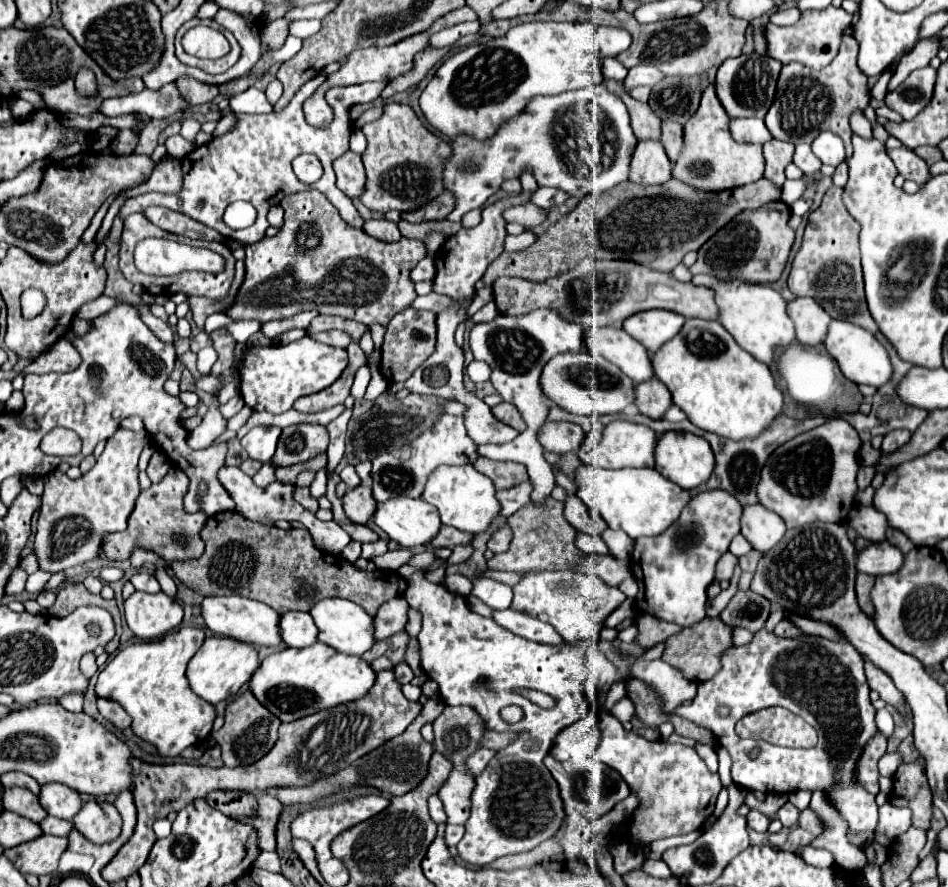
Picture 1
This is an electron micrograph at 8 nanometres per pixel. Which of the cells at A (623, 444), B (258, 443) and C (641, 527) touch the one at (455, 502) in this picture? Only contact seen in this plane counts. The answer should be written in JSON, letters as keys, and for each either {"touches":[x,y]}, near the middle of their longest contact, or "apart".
{"A":"apart","B":"apart","C":"apart"}

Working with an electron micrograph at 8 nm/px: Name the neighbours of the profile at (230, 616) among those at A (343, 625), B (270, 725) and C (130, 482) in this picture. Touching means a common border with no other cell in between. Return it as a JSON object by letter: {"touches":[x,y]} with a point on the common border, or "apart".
{"A":"apart","B":"apart","C":"apart"}

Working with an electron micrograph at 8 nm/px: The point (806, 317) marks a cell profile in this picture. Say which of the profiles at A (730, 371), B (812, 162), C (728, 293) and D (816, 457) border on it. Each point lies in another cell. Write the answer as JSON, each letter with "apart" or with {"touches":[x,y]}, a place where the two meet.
{"A":"apart","B":"apart","C":{"touches":[791,320]},"D":"apart"}

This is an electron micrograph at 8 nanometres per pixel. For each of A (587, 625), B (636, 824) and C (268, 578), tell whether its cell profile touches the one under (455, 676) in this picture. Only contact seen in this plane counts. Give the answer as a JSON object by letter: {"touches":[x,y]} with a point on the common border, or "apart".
{"A":{"touches":[578,640]},"B":{"touches":[599,743]},"C":{"touches":[405,587]}}

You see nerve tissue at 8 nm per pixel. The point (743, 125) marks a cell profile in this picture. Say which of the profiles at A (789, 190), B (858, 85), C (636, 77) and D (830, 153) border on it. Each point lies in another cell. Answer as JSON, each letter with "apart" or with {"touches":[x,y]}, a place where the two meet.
{"A":"apart","B":{"touches":[767,129]},"C":"apart","D":"apart"}

